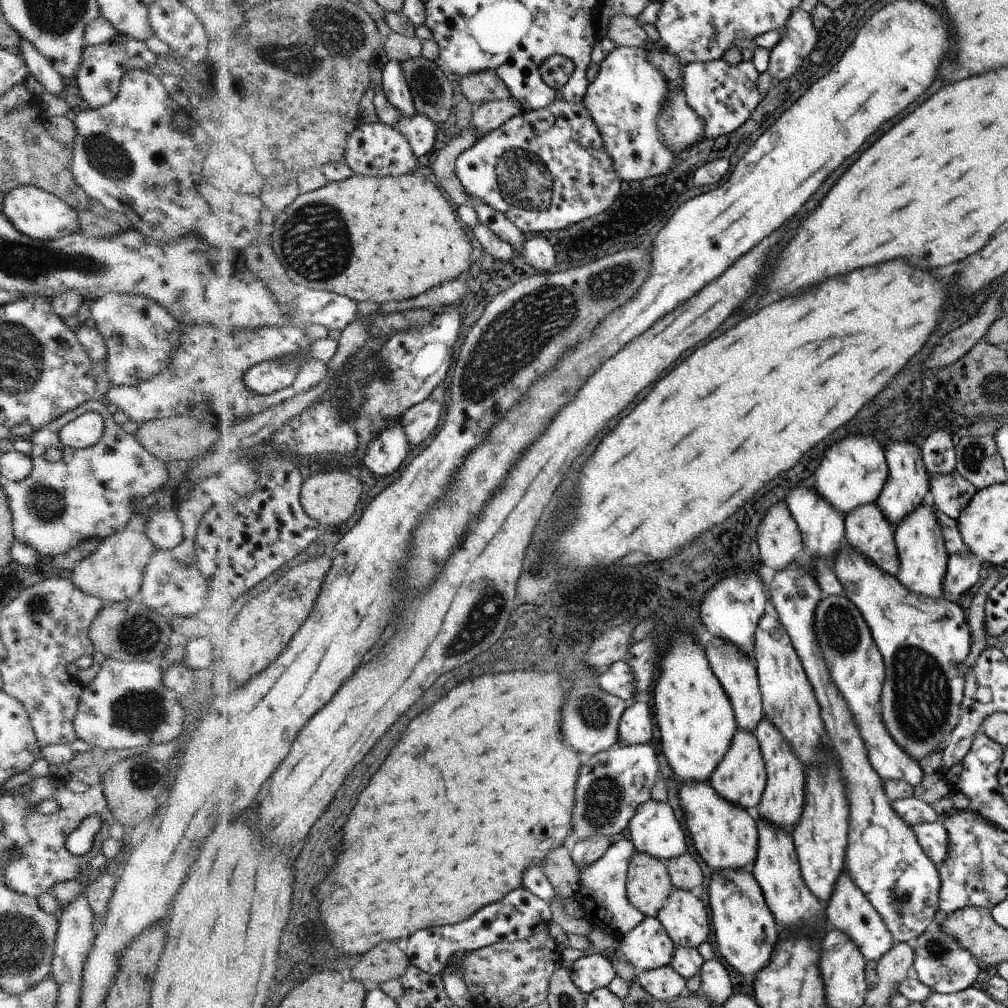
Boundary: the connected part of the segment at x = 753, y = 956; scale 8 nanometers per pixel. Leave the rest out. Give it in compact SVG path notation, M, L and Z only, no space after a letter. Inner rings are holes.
M750 869L712 872L709 884L712 928L716 940L713 945L720 956L744 976L756 976L764 970L778 944L778 923L775 915Z

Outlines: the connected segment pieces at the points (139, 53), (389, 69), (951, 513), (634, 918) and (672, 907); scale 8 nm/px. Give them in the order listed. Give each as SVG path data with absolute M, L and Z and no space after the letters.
M116 33L116 36L97 45L85 47L82 53L82 62L78 68L76 84L80 90L80 98L86 102L88 109L102 108L109 105L118 94L122 76L129 70L140 69L148 73L148 69L156 64L158 56L150 51L146 43L126 36L126 34Z
M390 61L384 71L384 90L388 100L408 118L420 114L416 106L415 94L408 82L408 75L404 72L401 61Z
M958 470L946 476L938 474L931 477L929 497L934 501L933 506L955 521L976 492L977 488L966 478L962 478Z
M622 838L616 843L612 843L607 852L599 858L598 861L592 862L592 866L582 866L579 872L579 889L573 892L574 896L580 899L580 903L590 914L594 916L604 916L602 920L596 918L596 926L598 929L606 930L609 934L617 937L630 933L644 919L643 911L634 908L630 904L627 896L627 878L628 864L632 860L632 856L636 854L635 843L631 839Z
M674 888L671 896L667 898L667 904L660 909L658 916L655 916L663 926L667 929L672 942L676 947L697 948L702 945L708 936L710 936L710 922L708 922L708 914L706 914L706 906L702 904L700 898L696 898L692 892Z

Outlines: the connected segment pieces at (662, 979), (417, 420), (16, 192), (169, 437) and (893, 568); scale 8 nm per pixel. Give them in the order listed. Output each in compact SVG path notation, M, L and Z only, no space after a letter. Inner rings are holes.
M672 965L639 972L636 980L650 996L662 1002L672 1001L687 992L687 979Z
M427 400L406 411L401 421L413 446L434 436L434 432L442 424L442 416L444 416L444 404L438 400Z
M19 186L6 193L1 211L16 230L33 239L52 241L81 230L77 210L37 186Z
M178 415L172 418L152 419L140 425L135 434L140 446L144 447L152 456L164 462L180 462L180 460L196 460L203 458L212 450L216 440L220 438L220 431L213 425L202 422L187 415Z
M874 504L860 506L846 516L846 537L844 543L856 548L861 554L870 558L880 570L886 571L890 575L900 572L898 547L894 546L895 532L890 526L891 520L884 515L883 510Z

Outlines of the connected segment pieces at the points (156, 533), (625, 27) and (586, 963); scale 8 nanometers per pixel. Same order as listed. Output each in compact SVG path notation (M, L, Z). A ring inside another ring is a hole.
M154 508L148 518L148 538L155 548L174 550L183 539L183 524L177 517L177 509Z
M618 14L611 18L605 27L605 35L615 43L615 46L634 47L644 49L650 41L637 17L624 16Z
M598 953L580 957L567 971L572 982L586 995L607 987L617 976L612 963Z

